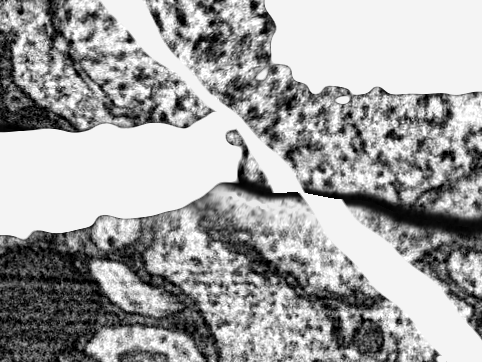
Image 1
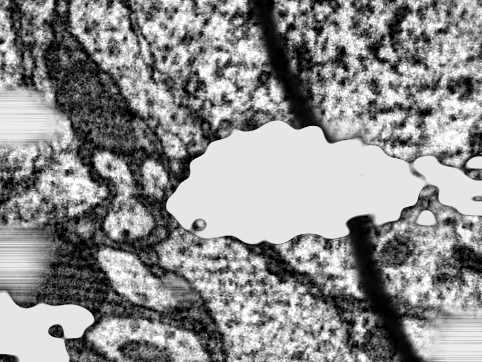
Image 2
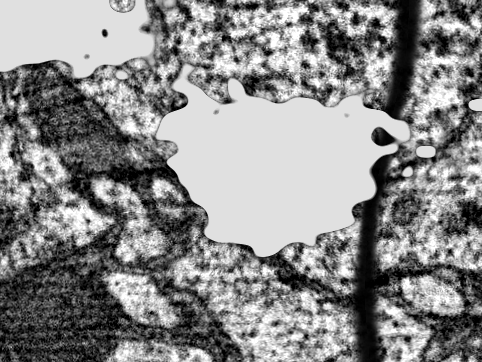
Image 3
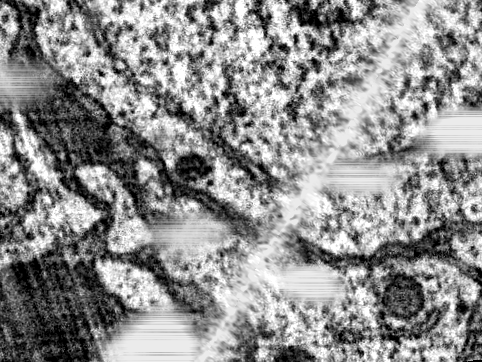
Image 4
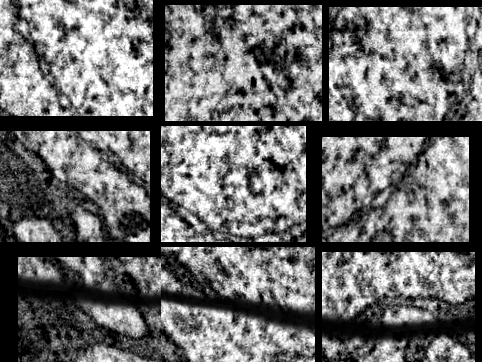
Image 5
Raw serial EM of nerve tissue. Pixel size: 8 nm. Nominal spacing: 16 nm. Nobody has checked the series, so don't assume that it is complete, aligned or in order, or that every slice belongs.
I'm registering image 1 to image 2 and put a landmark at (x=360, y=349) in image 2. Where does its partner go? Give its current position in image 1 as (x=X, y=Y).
(x=347, y=343)

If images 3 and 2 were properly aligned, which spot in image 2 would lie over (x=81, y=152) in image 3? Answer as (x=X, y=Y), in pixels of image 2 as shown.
(x=91, y=122)

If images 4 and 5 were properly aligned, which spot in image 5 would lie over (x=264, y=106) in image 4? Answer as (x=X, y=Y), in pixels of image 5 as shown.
(x=201, y=157)

